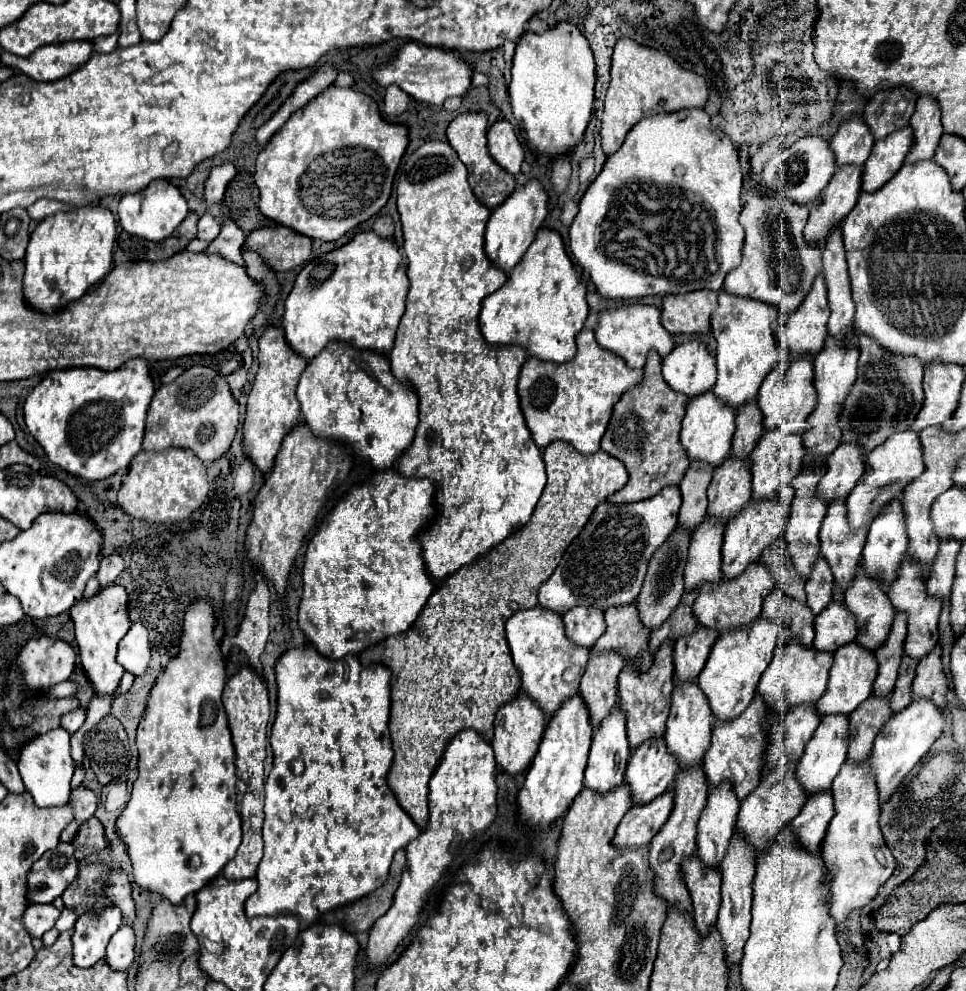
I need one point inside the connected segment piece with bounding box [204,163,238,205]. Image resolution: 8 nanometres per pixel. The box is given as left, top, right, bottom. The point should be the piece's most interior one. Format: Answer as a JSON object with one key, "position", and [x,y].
{"position":[220,176]}

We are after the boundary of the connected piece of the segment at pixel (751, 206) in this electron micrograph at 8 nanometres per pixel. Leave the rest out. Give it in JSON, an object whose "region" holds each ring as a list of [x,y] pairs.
{"region":[[[748,179],[748,197],[740,213],[740,225],[746,229],[742,263],[726,275],[724,291],[736,297],[750,297],[768,305],[776,305],[788,315],[794,313],[808,295],[816,275],[822,271],[822,251],[804,243],[804,225],[808,207],[790,203],[786,197],[762,197],[756,181]]]}

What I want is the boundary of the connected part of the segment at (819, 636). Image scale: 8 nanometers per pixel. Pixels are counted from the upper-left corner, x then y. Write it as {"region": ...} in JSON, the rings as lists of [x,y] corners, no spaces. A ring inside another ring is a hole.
{"region":[[[832,601],[814,621],[814,651],[834,653],[856,639],[856,621],[842,603]]]}

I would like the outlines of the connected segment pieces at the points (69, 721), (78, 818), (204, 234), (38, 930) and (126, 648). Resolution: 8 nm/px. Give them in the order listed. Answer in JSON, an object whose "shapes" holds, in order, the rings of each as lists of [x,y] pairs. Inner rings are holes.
{"shapes":[[[[80,705],[80,709],[62,715],[62,727],[66,727],[68,733],[76,733],[82,727],[82,723],[86,721],[86,711],[88,711],[88,707]]],[[[78,785],[76,789],[72,789],[70,795],[70,807],[74,807],[74,819],[72,823],[62,831],[62,841],[72,841],[76,829],[94,815],[96,807],[98,807],[98,797],[94,795],[94,791],[86,789],[84,785]]],[[[204,213],[204,215],[200,217],[200,223],[198,223],[198,237],[200,237],[202,241],[214,241],[218,233],[220,233],[218,221],[216,221],[210,213]]],[[[46,903],[46,905],[28,905],[24,915],[22,915],[22,923],[26,925],[26,931],[30,933],[30,937],[42,937],[48,929],[54,927],[54,921],[58,919],[60,911],[54,909],[54,905]]],[[[132,623],[126,637],[118,647],[118,661],[130,673],[142,675],[150,661],[150,641],[148,631],[142,623]]]]}

